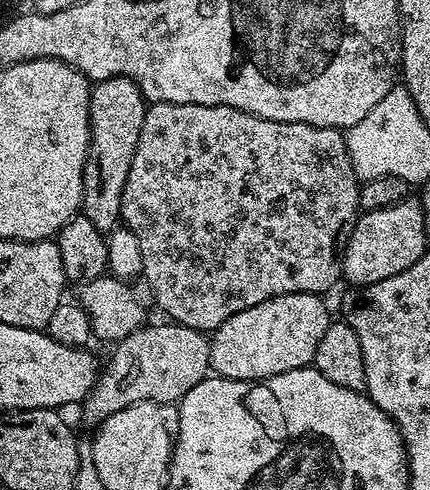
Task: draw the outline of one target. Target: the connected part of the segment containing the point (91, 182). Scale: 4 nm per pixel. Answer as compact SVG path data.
M110 78L91 87L91 139L83 169L81 212L101 231L110 232L120 225L121 192L141 140L141 124L145 124L147 107L141 88L132 78Z

